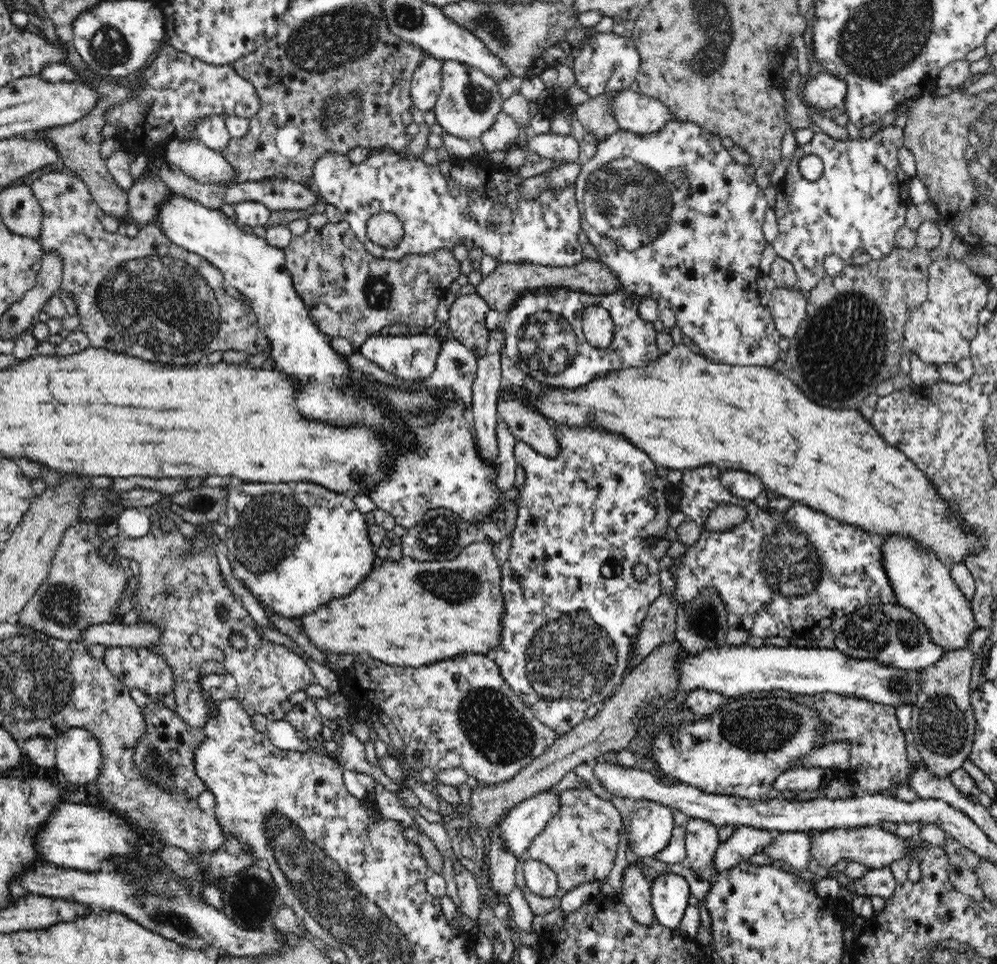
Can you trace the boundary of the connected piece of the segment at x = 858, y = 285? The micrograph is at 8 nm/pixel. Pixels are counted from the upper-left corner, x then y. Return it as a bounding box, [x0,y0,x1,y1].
[783,245,932,410]

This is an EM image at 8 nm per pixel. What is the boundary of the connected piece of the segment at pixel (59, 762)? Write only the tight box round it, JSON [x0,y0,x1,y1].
[54,728,102,784]

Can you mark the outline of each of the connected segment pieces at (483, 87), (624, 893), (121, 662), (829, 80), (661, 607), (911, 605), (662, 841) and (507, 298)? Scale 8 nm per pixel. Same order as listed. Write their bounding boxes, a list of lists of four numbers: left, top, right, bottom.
[[433,61,503,140],[620,863,657,927],[102,646,174,701],[800,72,846,110],[630,571,677,671],[879,534,977,651],[629,800,673,859],[476,258,622,311]]

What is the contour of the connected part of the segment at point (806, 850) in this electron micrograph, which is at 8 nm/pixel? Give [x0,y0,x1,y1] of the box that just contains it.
[762,831,814,872]

